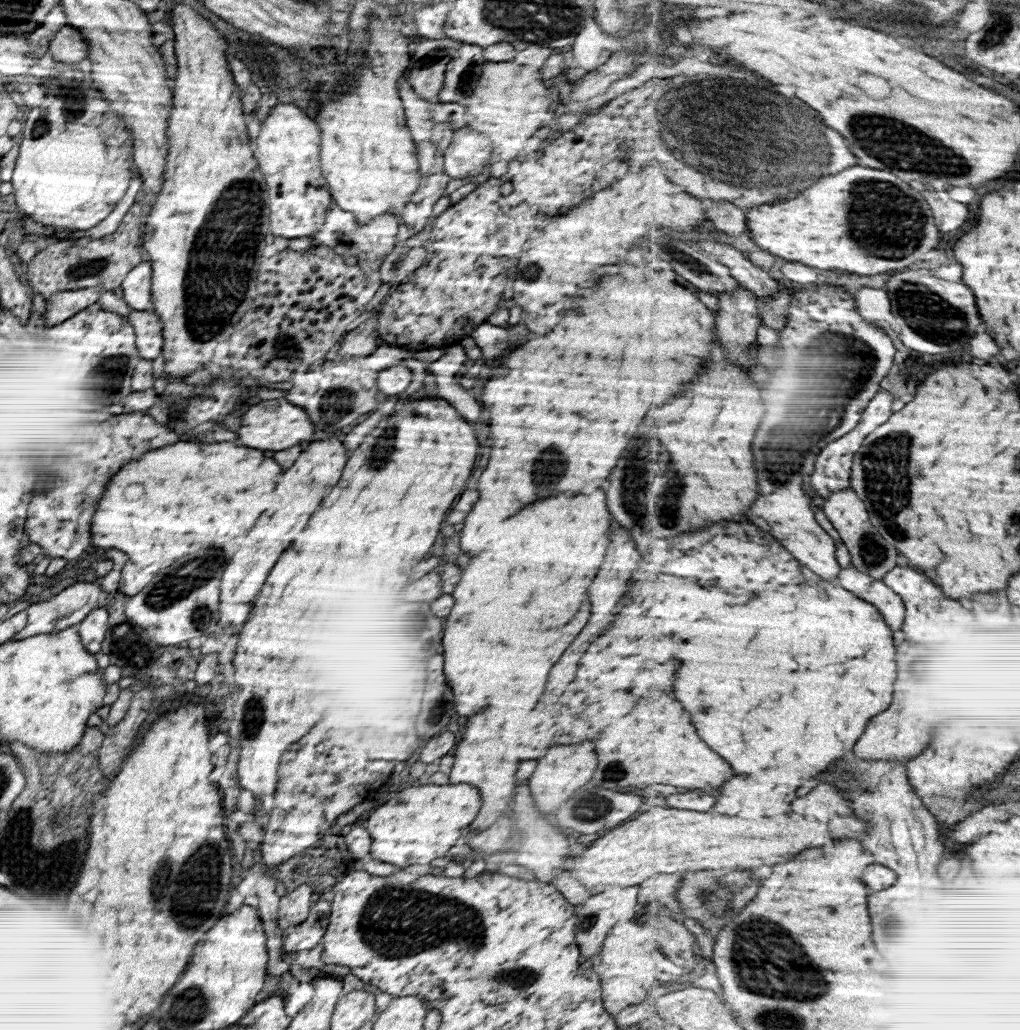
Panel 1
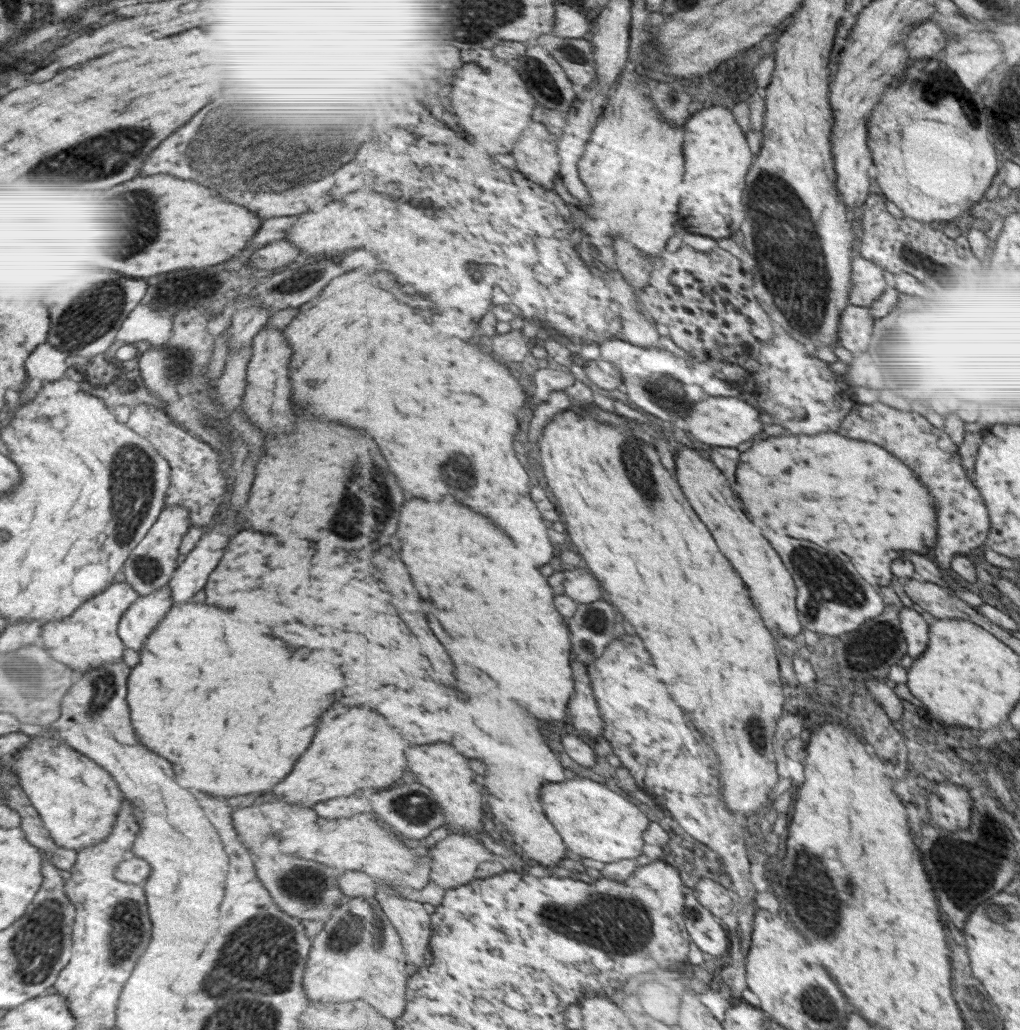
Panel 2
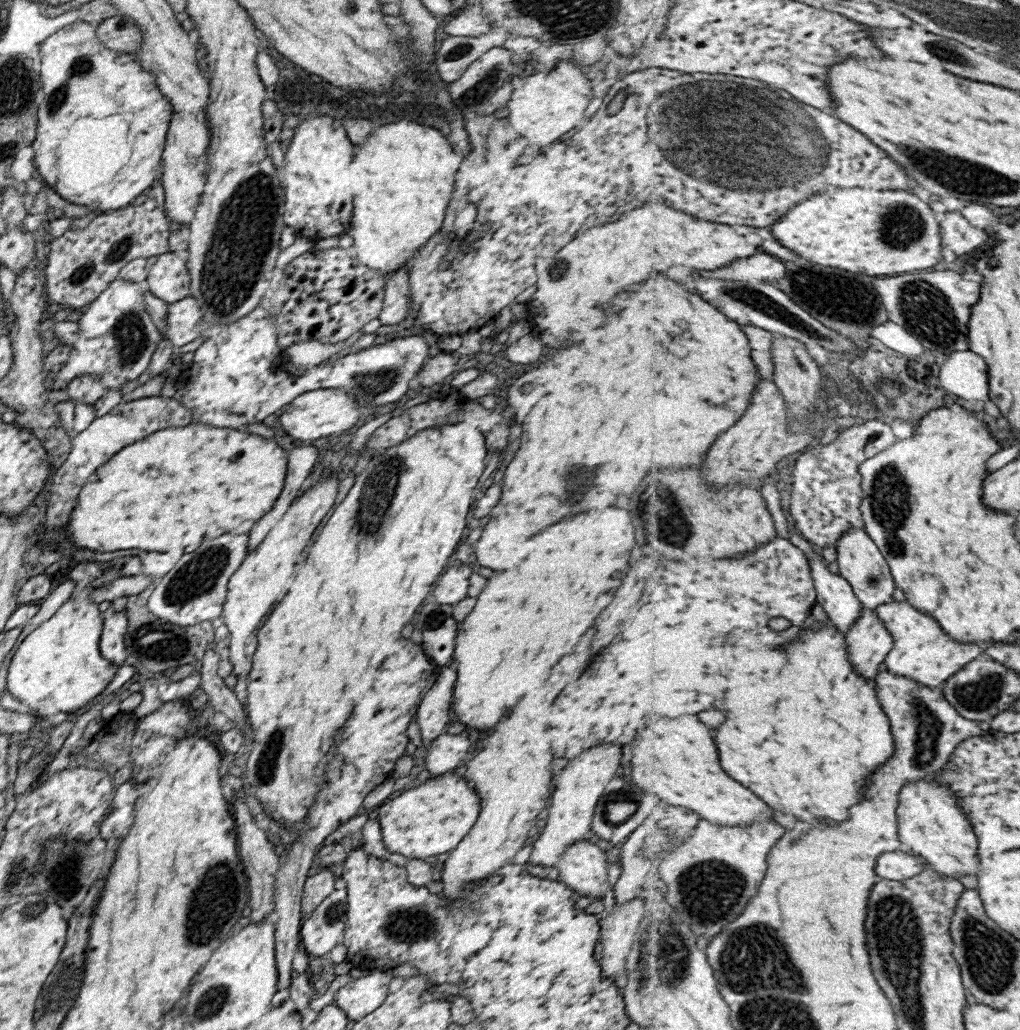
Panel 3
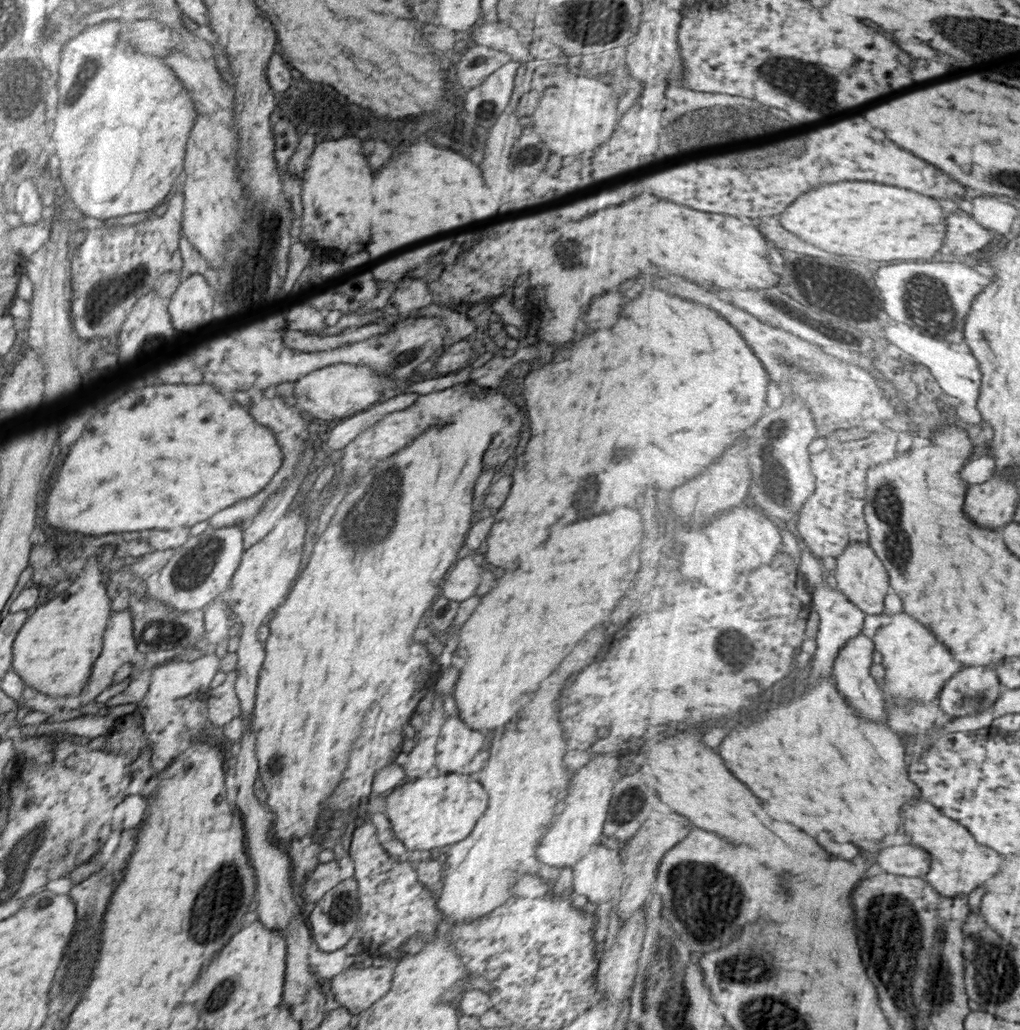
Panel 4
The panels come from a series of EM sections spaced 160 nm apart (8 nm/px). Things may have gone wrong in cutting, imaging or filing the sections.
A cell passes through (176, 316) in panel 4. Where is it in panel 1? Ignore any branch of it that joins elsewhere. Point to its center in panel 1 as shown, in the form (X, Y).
(134, 285)

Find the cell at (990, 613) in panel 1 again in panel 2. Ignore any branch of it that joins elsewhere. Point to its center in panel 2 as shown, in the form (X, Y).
(15, 636)

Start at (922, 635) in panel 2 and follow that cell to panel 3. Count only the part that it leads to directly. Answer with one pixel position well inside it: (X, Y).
(110, 646)

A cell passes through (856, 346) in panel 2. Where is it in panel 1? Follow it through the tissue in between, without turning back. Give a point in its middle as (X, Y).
(146, 331)

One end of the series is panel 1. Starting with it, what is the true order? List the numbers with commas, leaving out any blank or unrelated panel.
1, 2, 3, 4

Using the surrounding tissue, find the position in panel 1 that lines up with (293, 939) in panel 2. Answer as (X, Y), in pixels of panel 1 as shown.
(726, 939)

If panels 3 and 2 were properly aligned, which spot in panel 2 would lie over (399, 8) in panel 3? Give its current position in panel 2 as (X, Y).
(620, 8)

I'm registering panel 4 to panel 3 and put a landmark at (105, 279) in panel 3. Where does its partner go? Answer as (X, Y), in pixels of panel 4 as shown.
(117, 311)

